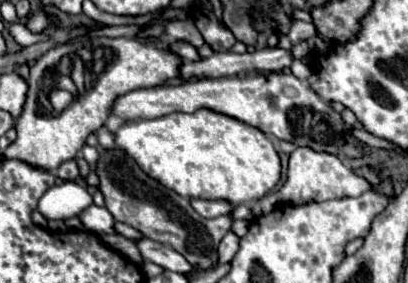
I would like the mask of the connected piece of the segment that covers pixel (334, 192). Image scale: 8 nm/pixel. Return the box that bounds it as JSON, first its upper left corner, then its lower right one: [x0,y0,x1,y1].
[252,148,370,216]

